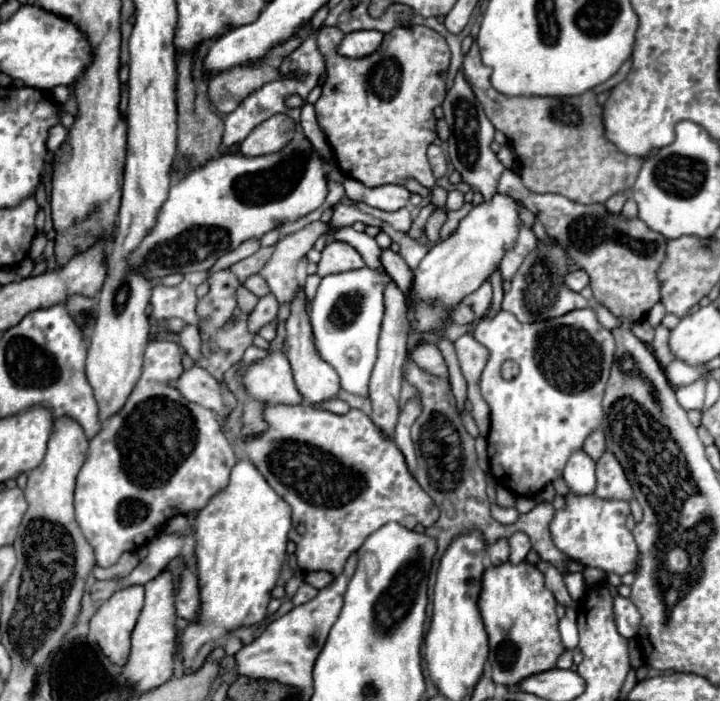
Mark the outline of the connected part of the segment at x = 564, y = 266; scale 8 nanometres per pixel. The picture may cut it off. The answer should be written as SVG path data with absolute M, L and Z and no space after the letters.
M552 239L552 245L538 241L538 247L526 255L518 273L512 277L512 287L504 293L502 309L514 313L514 317L518 317L522 323L534 323L588 307L588 301L564 283L564 277L568 275L568 261L570 257L566 257L566 251L556 239Z

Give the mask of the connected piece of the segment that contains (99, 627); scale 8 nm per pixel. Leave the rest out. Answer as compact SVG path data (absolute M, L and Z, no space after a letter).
M132 585L126 589L118 589L106 603L100 605L100 609L90 619L90 633L96 637L98 647L118 667L126 665L126 657L130 655L130 633L134 631L142 605L144 605L144 587Z

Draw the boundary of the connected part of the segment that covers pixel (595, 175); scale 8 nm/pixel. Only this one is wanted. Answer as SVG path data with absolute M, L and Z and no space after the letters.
M476 43L464 57L464 75L490 123L502 131L516 149L526 189L532 193L558 193L582 205L602 203L614 193L630 195L630 185L634 185L638 177L642 157L630 157L606 141L602 105L598 105L594 91L564 99L506 97L492 89L490 69L482 65Z

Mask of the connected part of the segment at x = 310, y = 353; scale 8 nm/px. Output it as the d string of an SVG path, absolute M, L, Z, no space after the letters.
M298 291L296 297L292 299L292 313L290 317L286 319L286 333L288 333L288 361L292 365L292 373L294 373L294 383L304 399L306 405L310 407L318 407L320 403L324 401L330 401L330 399L336 399L338 391L340 391L340 377L338 373L318 357L316 349L314 349L314 343L312 343L312 329L310 329L310 319L308 319L308 313L306 313L306 299L304 299L304 293Z

